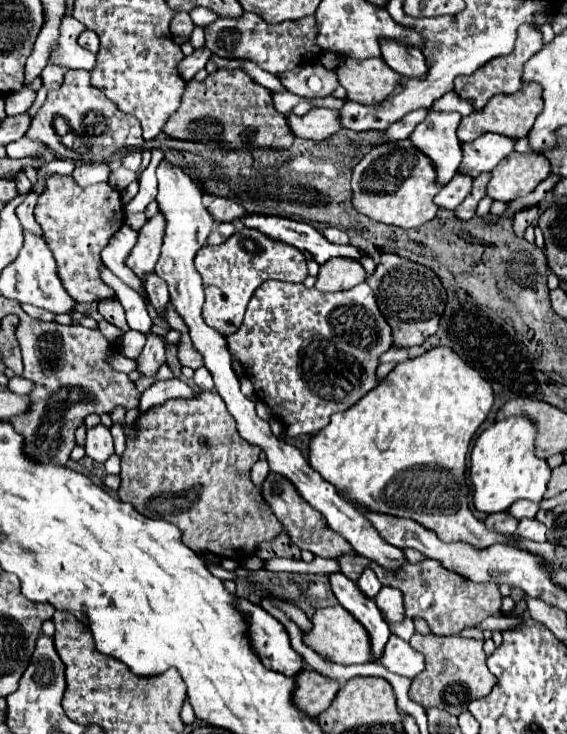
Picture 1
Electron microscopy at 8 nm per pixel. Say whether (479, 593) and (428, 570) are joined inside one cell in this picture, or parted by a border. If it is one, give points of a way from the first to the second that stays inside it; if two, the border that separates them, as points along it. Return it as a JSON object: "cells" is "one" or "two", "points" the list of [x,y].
{"cells":"one","points":[[455,579]]}

